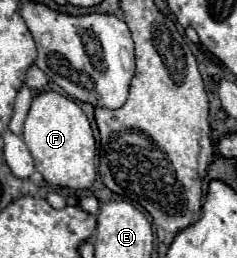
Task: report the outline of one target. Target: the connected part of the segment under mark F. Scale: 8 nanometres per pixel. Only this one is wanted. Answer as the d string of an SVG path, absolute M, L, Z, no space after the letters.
M45 91L37 95L25 119L25 129L21 137L25 139L25 145L35 159L35 169L49 185L67 189L87 189L93 185L97 175L95 137L85 113L69 97L63 97L55 91Z

